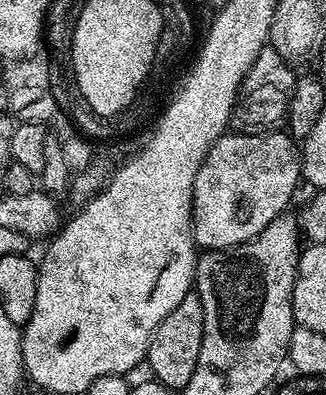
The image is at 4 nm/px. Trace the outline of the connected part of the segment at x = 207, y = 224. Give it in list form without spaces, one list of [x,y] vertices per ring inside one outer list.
[[[273,130],[255,136],[245,136],[243,134],[225,134],[213,144],[212,149],[204,155],[202,166],[196,175],[194,190],[192,191],[192,227],[194,229],[194,239],[201,249],[204,250],[231,250],[237,244],[245,244],[248,240],[253,240],[274,217],[281,215],[284,208],[292,200],[292,195],[296,192],[296,187],[302,184],[302,152],[286,133],[281,130]]]

